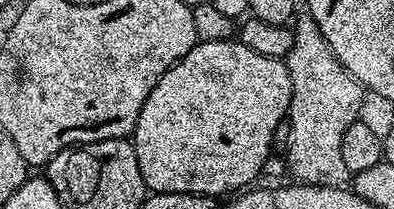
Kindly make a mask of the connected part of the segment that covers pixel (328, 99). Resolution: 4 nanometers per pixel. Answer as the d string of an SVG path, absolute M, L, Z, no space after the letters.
M308 16L299 18L291 26L291 52L283 59L291 76L291 104L287 115L289 170L298 183L307 186L344 187L351 175L347 164L343 164L343 132L362 117L363 87L343 68L335 52L331 52L323 32L319 32L319 24Z

